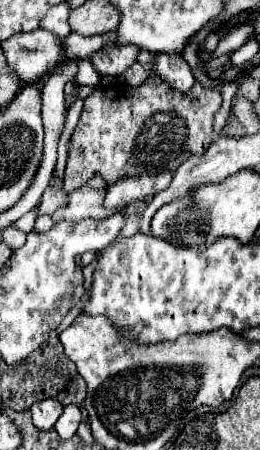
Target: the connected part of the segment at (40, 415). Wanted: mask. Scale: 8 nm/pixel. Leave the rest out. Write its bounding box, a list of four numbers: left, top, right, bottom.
[31,399,63,429]

